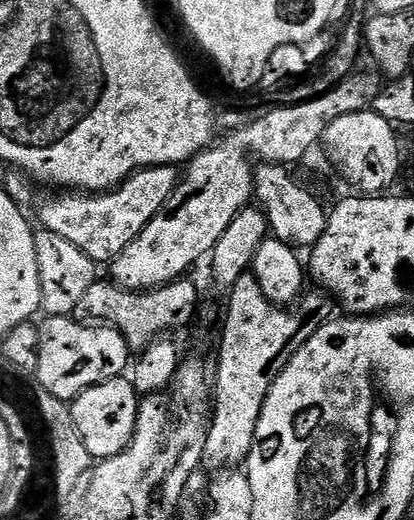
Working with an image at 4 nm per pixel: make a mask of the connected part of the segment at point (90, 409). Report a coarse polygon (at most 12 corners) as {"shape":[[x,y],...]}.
{"shape":[[128,377],[73,399],[90,459],[119,456],[135,436],[141,398]]}

